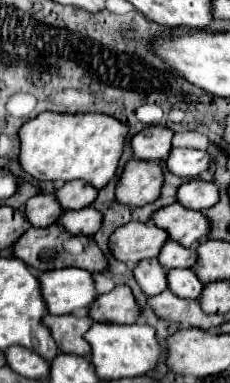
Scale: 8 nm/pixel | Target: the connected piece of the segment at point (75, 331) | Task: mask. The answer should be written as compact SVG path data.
M47 315L43 319L43 323L51 329L51 335L53 335L59 351L81 355L87 359L91 357L91 345L85 341L85 333L91 329L93 321L87 315L85 317Z

